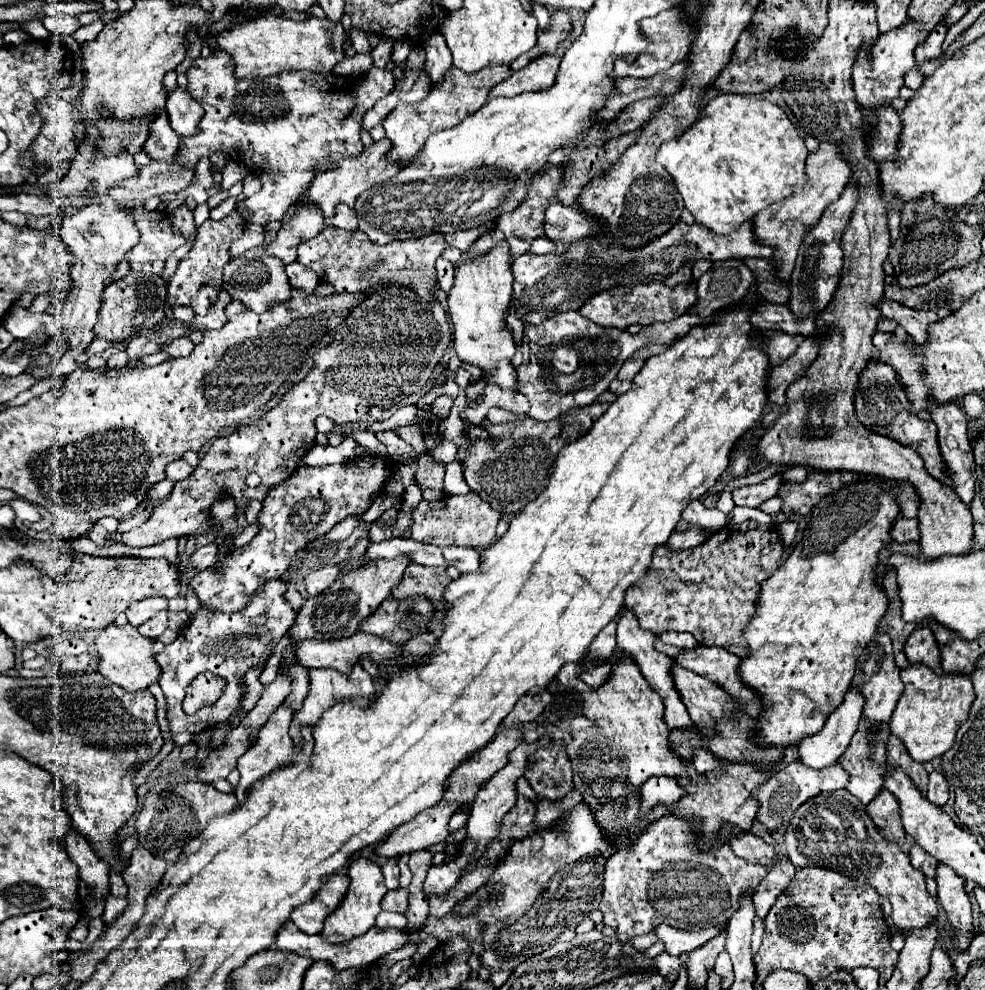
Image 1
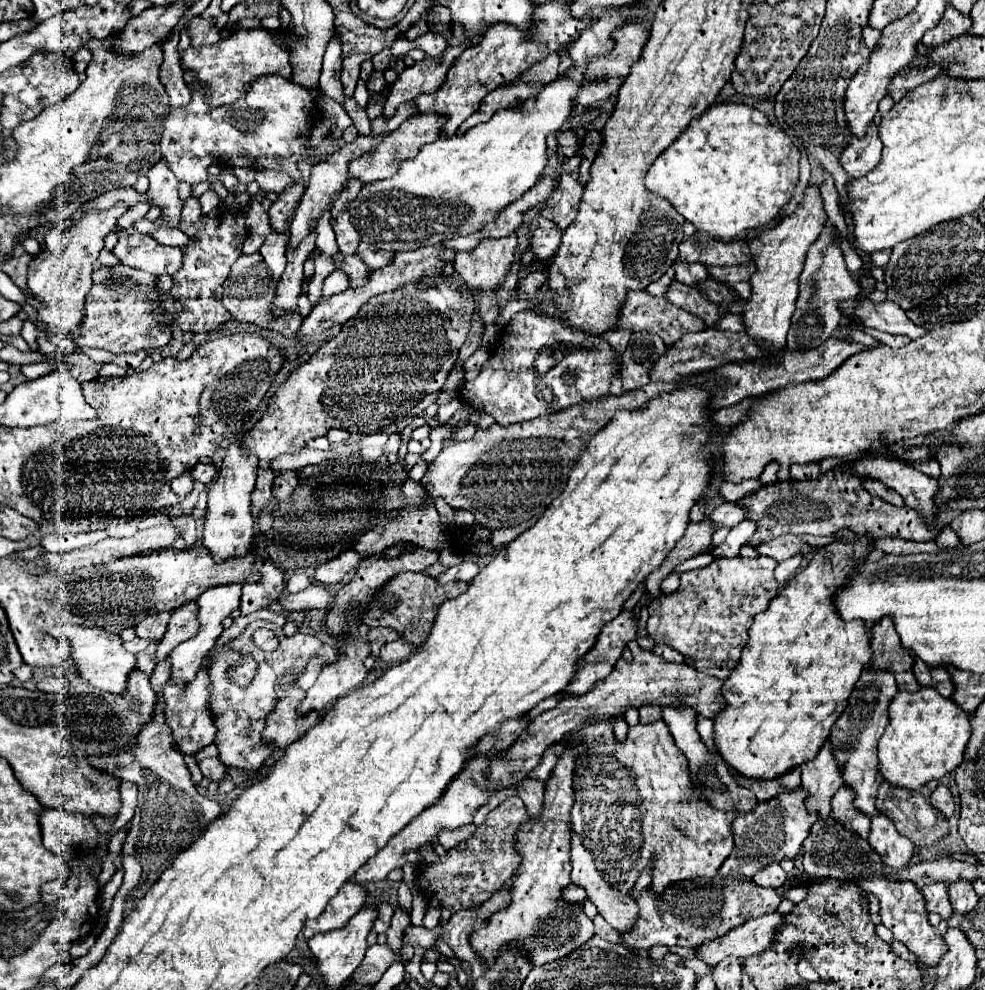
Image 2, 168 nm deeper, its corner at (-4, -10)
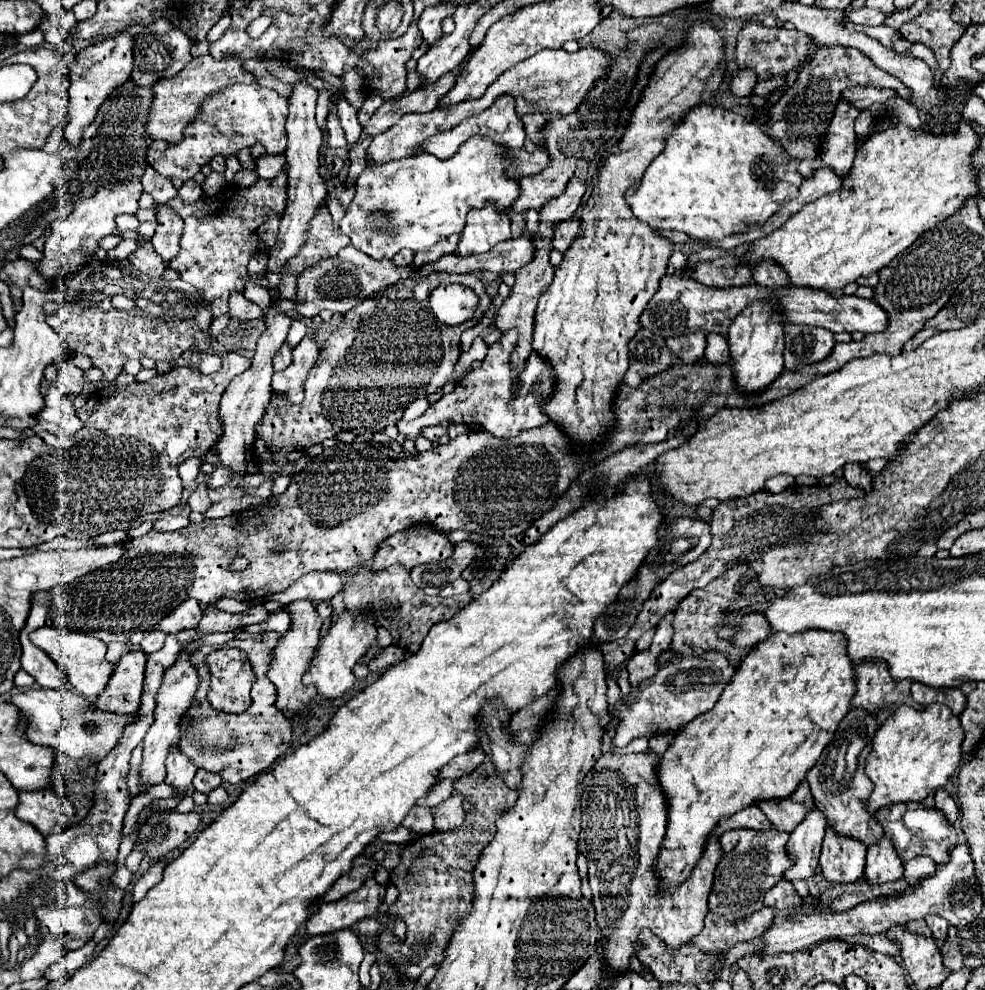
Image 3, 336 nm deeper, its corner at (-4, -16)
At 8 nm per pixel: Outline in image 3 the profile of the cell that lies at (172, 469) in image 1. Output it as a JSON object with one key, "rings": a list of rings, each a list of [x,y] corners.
{"rings":[[[218,466],[218,468],[214,468],[214,472],[208,476],[206,484],[208,484],[210,488],[220,488],[220,486],[224,486],[224,484],[228,482],[228,478],[230,478],[230,470]]]}

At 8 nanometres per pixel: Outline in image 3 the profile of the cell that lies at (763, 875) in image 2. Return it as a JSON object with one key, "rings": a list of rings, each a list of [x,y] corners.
{"rings":[[[780,880],[778,884],[774,884],[774,888],[770,888],[770,892],[764,894],[764,904],[776,910],[786,910],[802,904],[800,894],[790,886],[792,884],[788,880]]]}

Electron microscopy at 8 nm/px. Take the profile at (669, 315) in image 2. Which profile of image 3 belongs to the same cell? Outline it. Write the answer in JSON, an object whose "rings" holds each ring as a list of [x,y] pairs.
{"rings":[[[690,332],[676,338],[666,338],[666,346],[686,364],[698,362],[706,350],[706,334],[704,332]]]}

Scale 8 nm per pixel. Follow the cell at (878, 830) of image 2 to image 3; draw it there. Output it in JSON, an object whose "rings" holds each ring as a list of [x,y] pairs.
{"rings":[[[884,836],[882,842],[868,848],[864,876],[872,884],[876,884],[876,882],[884,884],[890,880],[898,880],[902,874],[904,874],[904,864],[902,864],[900,856],[896,854],[888,836]]]}

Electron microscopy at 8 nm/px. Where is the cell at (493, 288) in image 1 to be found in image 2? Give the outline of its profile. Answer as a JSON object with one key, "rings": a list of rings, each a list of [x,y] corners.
{"rings":[[[516,234],[504,238],[484,238],[472,252],[458,252],[454,258],[458,282],[462,282],[466,288],[476,290],[480,298],[480,316],[484,324],[492,324],[498,318],[498,308],[496,308],[498,284],[502,284],[502,280],[508,274],[508,268],[512,266],[514,248],[516,248]]]}

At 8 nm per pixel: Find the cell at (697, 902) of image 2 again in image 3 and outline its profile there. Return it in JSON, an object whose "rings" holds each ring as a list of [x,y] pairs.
{"rings":[[[768,906],[742,920],[726,920],[718,914],[708,912],[704,918],[704,930],[698,936],[694,936],[690,944],[702,948],[702,952],[706,954],[726,952],[738,942],[748,942],[752,938],[758,938],[766,930],[772,918],[774,910],[770,910]]]}

